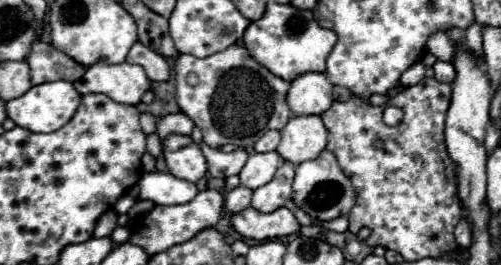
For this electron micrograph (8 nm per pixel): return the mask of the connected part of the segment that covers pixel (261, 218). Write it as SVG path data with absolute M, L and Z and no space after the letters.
M285 206L277 208L271 214L263 214L257 212L255 208L247 208L241 214L235 214L231 222L243 238L251 238L251 240L273 240L273 238L295 234L301 228L295 214Z

